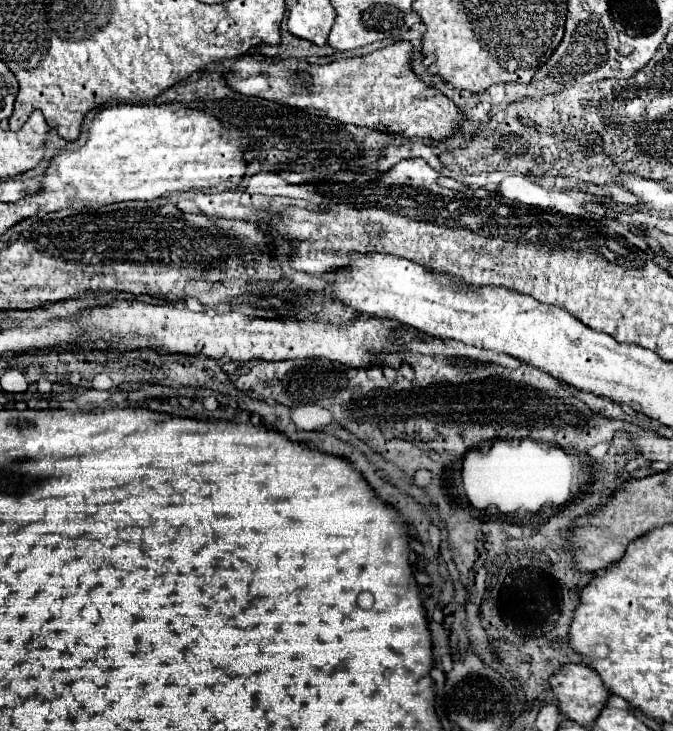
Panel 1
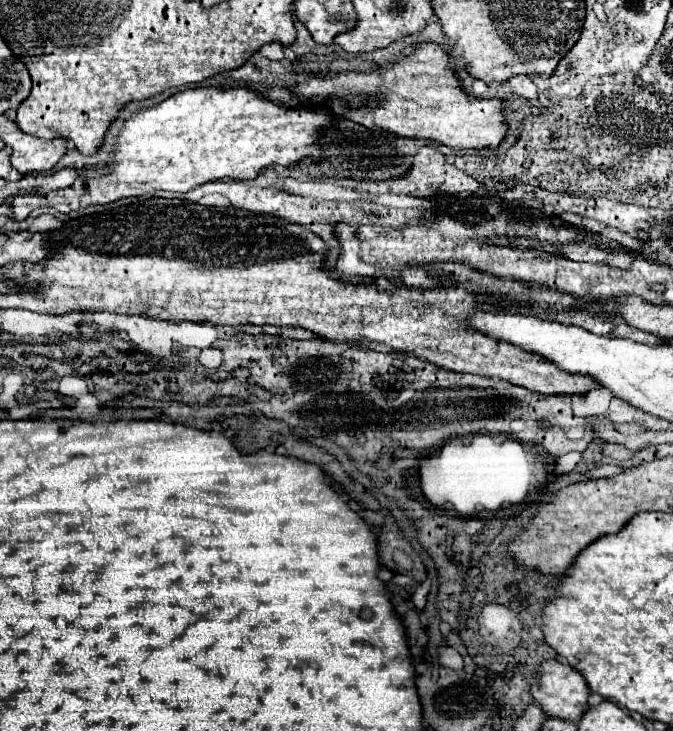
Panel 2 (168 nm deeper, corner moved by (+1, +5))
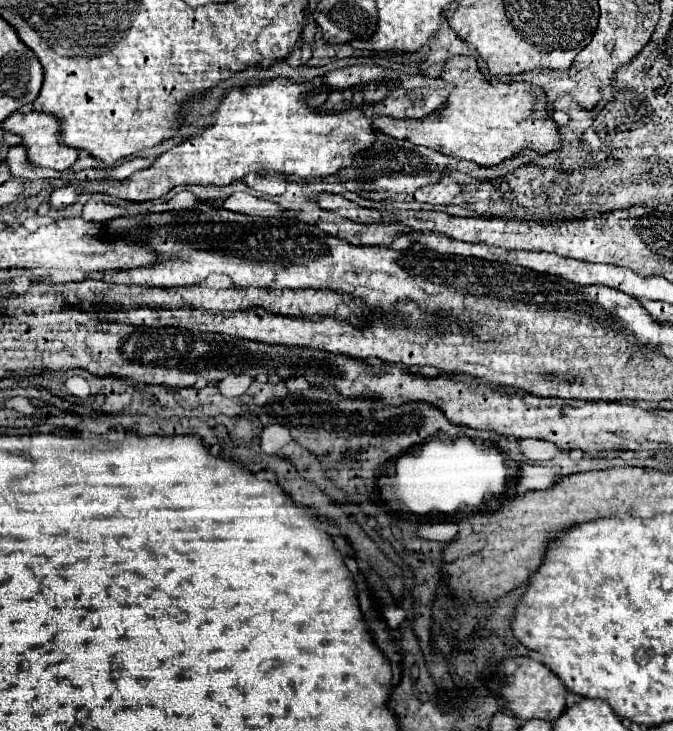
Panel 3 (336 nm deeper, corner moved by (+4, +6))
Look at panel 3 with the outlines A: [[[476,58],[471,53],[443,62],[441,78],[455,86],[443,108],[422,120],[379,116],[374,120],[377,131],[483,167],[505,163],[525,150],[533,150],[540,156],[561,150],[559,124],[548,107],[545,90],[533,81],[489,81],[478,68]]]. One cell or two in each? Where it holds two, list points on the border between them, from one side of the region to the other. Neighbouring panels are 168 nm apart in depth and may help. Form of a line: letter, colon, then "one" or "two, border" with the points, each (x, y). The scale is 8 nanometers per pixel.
A: one

